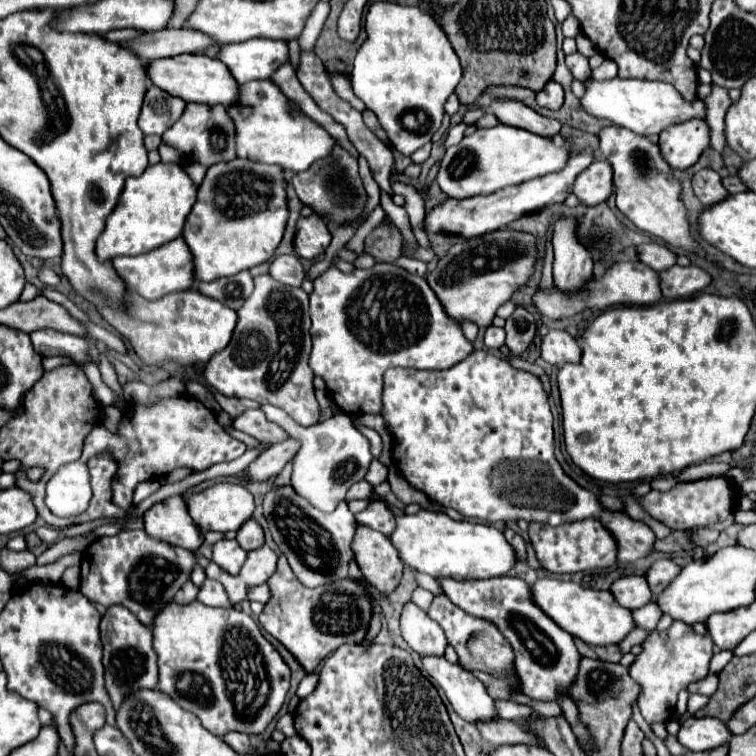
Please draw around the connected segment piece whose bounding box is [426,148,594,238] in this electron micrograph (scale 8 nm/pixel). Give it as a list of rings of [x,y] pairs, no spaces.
[[[584,148],[572,154],[572,158],[568,158],[568,166],[564,166],[564,170],[558,170],[556,174],[548,174],[548,178],[536,178],[532,182],[522,182],[520,186],[508,186],[504,190],[496,190],[496,194],[486,194],[480,198],[464,198],[464,200],[446,198],[446,202],[436,206],[426,216],[426,232],[428,234],[460,234],[464,238],[472,238],[472,236],[480,236],[492,230],[502,230],[524,214],[530,214],[554,204],[562,204],[572,192],[572,182],[576,180],[576,174],[580,174],[580,170],[588,168],[592,162],[594,162],[592,148]]]

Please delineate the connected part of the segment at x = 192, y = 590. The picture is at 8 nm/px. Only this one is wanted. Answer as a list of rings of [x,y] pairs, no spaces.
[[[188,580],[188,582],[184,582],[184,586],[176,592],[176,602],[184,602],[184,604],[188,604],[188,602],[196,600],[196,594],[198,594],[198,588]]]

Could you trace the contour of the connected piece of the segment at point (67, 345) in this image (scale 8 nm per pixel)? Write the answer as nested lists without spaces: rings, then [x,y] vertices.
[[[38,330],[30,334],[34,350],[42,356],[68,356],[77,362],[89,361],[89,341],[58,330]]]

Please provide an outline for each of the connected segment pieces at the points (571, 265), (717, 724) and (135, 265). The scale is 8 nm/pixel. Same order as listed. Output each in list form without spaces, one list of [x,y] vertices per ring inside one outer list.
[[[562,216],[554,224],[554,284],[560,290],[576,292],[592,274],[592,254],[580,246],[580,238],[576,238],[576,222],[574,216]]]
[[[688,718],[680,724],[680,730],[676,734],[678,742],[692,750],[692,752],[704,752],[704,750],[714,750],[722,744],[726,744],[732,734],[724,726],[722,720],[718,718]]]
[[[184,238],[166,242],[164,246],[158,246],[158,250],[152,250],[148,254],[114,258],[114,268],[120,274],[120,278],[128,284],[128,288],[136,290],[146,300],[156,300],[170,292],[178,292],[178,290],[188,290],[196,284],[192,252],[188,244],[184,242]]]

